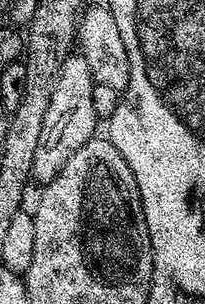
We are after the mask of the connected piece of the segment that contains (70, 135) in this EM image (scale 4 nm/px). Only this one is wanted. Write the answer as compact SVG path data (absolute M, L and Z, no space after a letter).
M71 53L63 61L63 69L59 69L59 81L55 81L55 93L51 93L51 106L47 109L47 117L43 117L43 133L39 133L39 145L35 148L35 165L33 179L38 184L49 183L61 172L63 165L88 139L94 138L93 131L99 126L95 109L91 106L93 92L93 75L89 71L87 61L79 53Z

